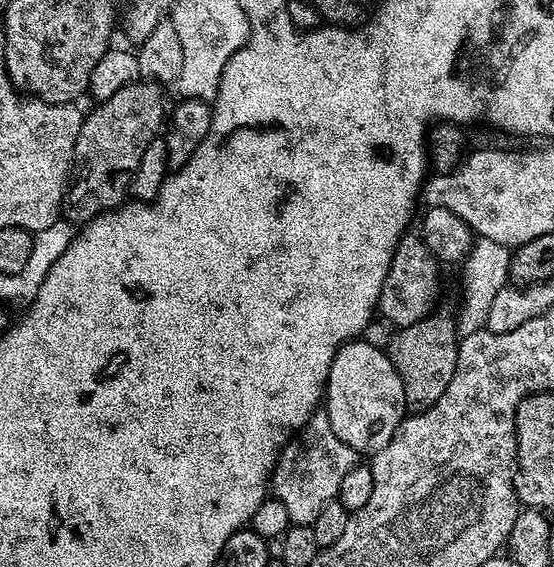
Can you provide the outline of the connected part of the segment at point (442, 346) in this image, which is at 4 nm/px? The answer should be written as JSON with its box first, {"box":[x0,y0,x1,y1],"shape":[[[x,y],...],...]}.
{"box":[388,316,456,412],"shape":[[[431,316],[422,318],[416,324],[403,326],[390,338],[388,353],[396,372],[400,372],[400,380],[404,384],[404,396],[407,407],[417,412],[427,410],[440,396],[444,396],[444,388],[448,388],[448,380],[452,380],[452,372],[456,372],[456,326],[446,318]]]}

